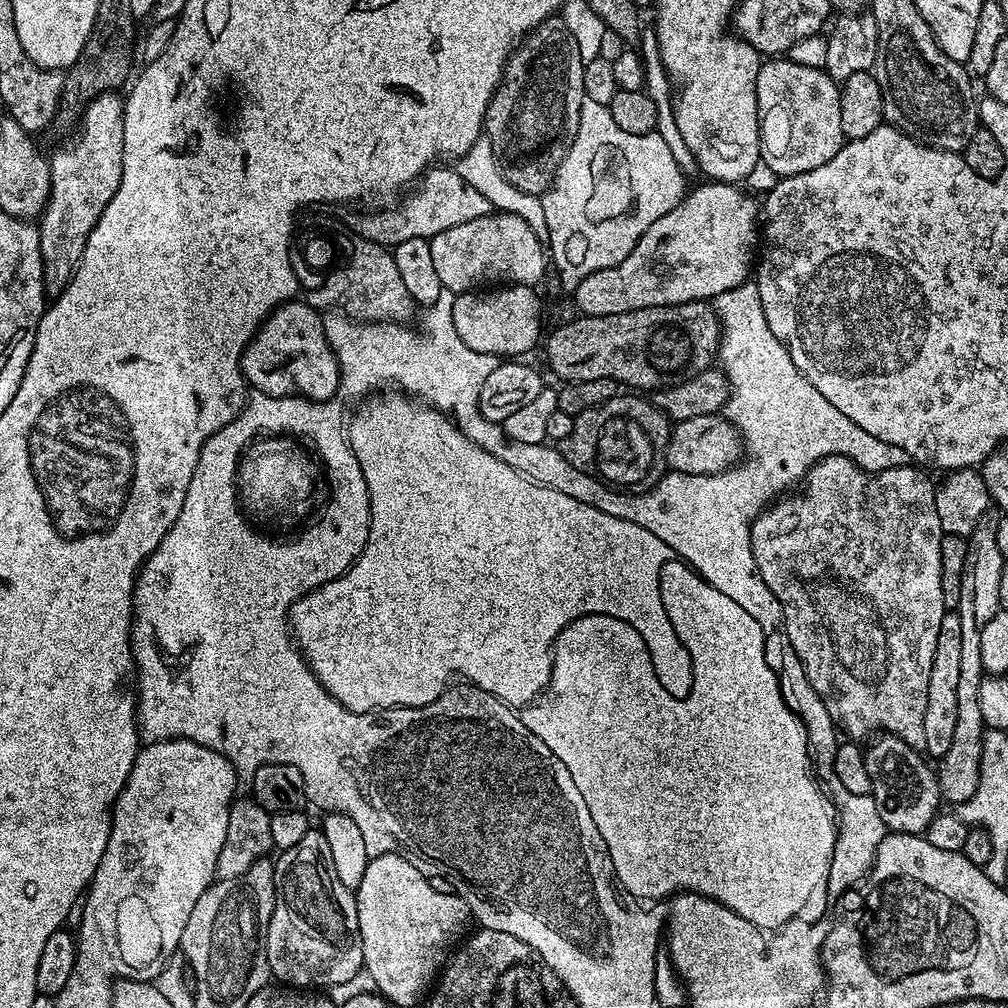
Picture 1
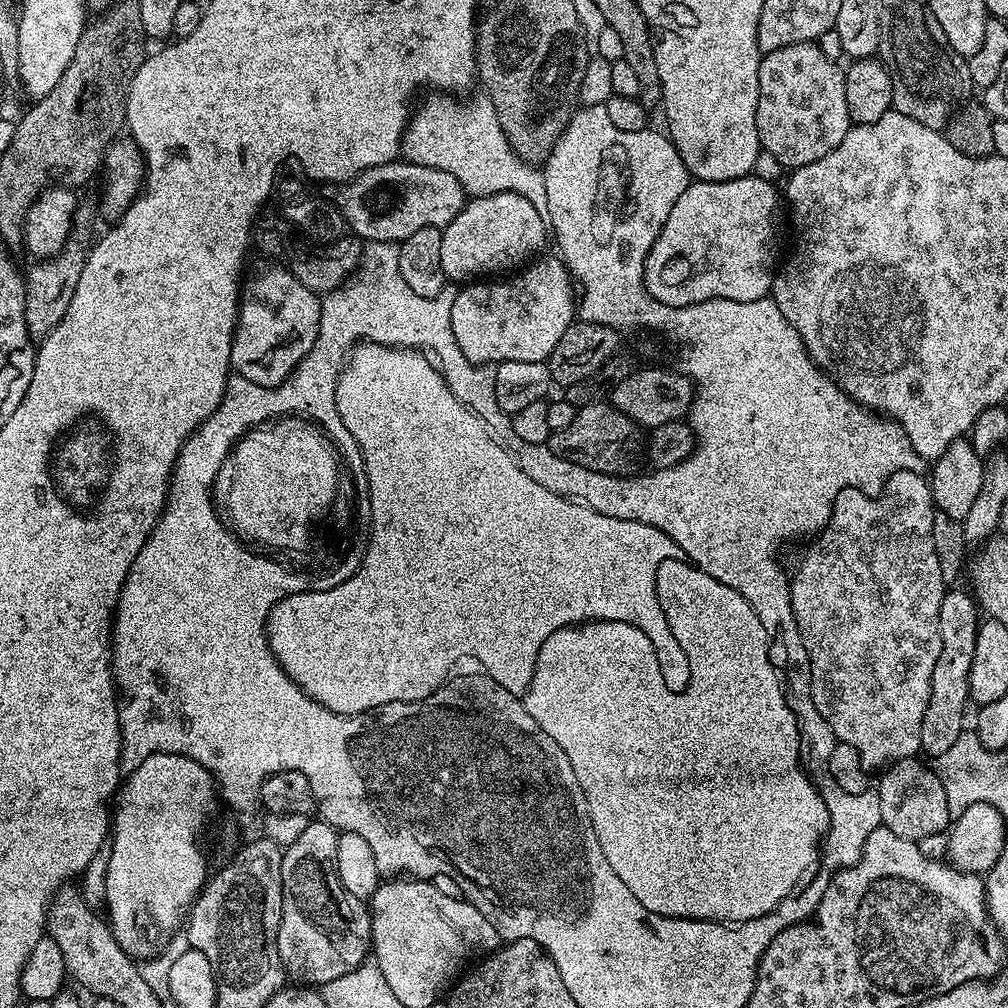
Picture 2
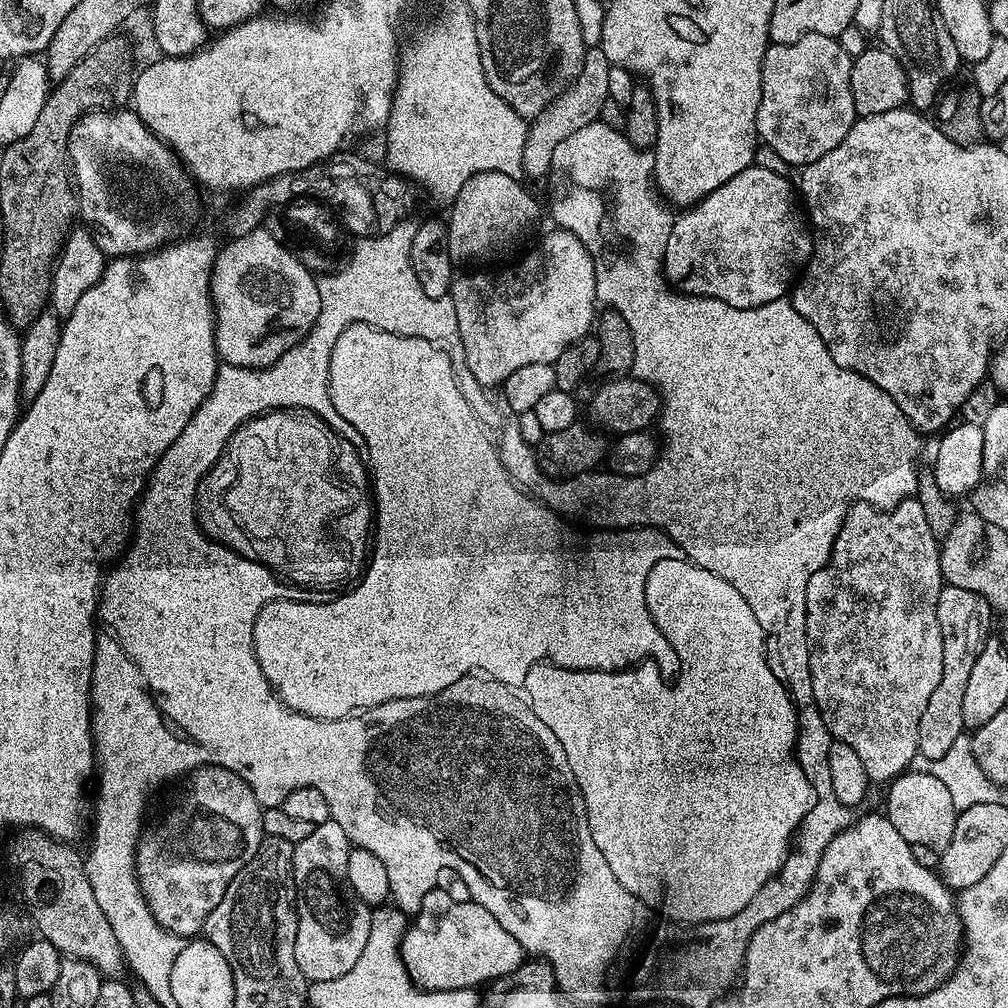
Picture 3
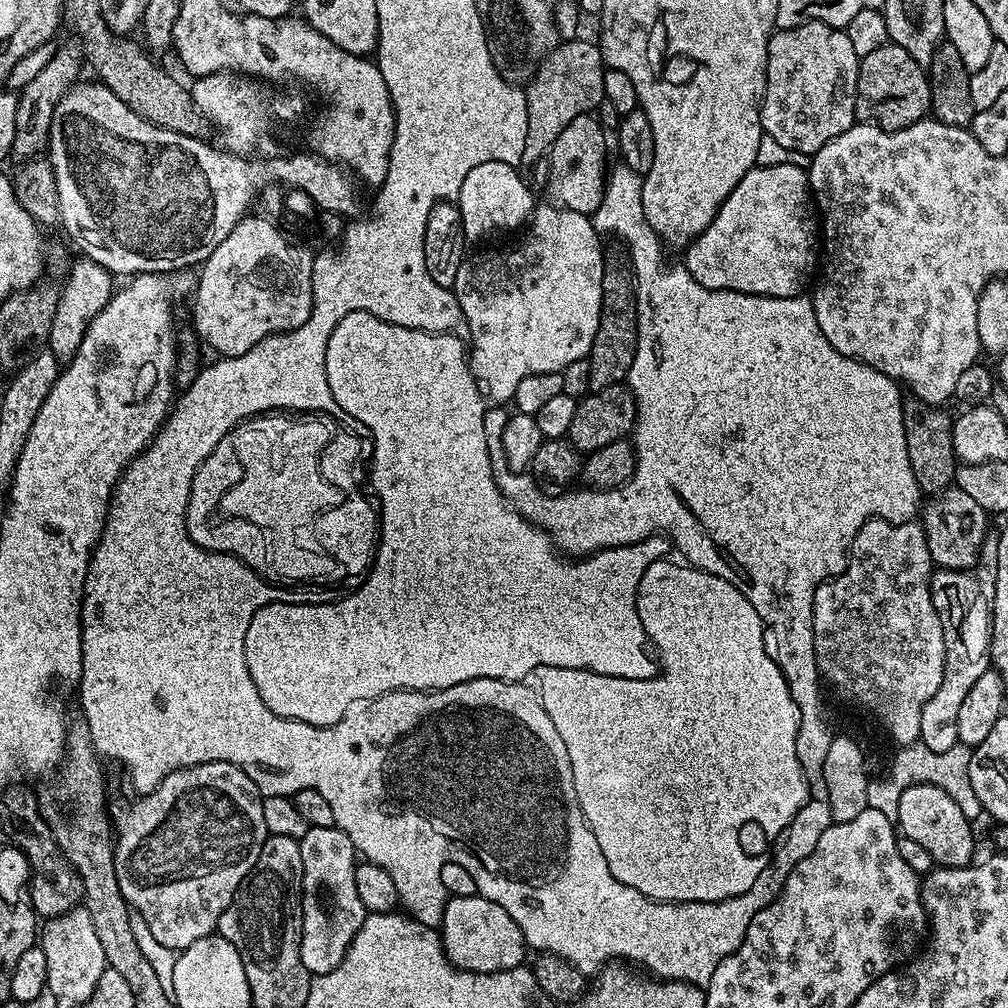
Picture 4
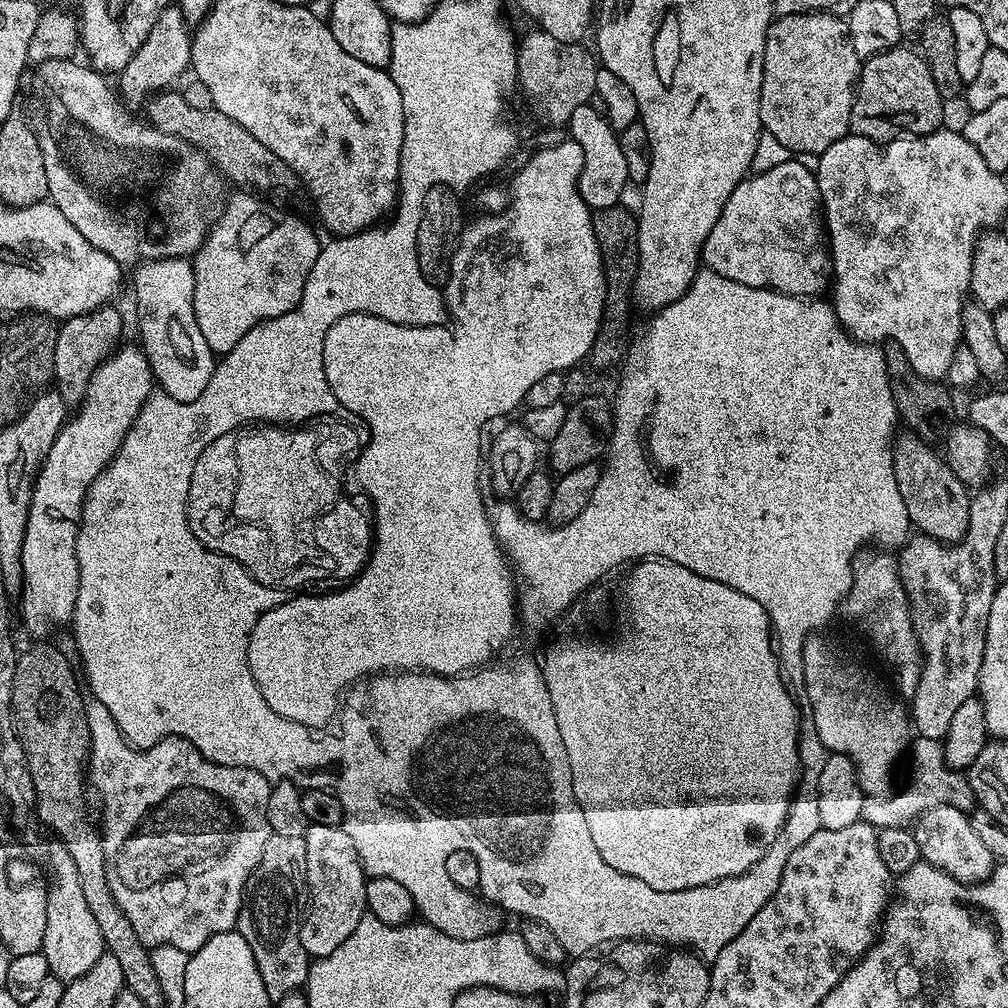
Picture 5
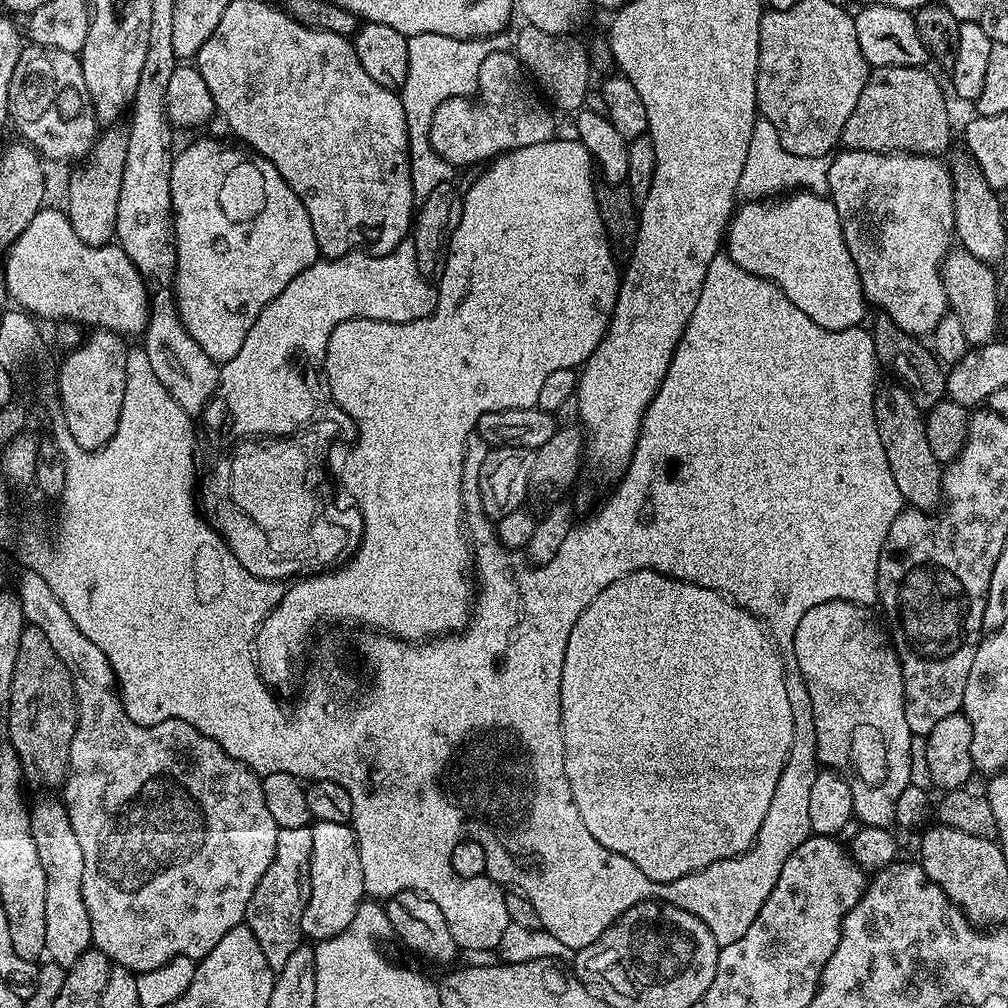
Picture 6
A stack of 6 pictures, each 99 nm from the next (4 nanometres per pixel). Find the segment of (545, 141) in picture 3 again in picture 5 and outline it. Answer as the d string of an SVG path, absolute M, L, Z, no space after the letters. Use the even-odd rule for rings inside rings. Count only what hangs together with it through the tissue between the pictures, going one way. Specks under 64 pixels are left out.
M539 28L533 31L524 40L521 39L517 47L518 85L520 84L528 108L536 121L546 126L567 125L575 109L589 103L596 93L598 64L595 55L589 49L587 51L583 43L558 42Z

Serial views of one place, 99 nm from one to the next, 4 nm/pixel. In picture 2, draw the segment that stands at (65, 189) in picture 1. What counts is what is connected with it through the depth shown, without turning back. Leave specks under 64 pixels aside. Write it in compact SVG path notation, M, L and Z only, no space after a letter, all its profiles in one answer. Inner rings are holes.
M77 223L58 255L41 259L32 269L27 269L24 278L26 330L33 341L44 340L54 330L54 326L62 322L62 317L70 307L70 298L74 298L78 278L82 278L82 266L86 262L89 251L88 228L84 224Z

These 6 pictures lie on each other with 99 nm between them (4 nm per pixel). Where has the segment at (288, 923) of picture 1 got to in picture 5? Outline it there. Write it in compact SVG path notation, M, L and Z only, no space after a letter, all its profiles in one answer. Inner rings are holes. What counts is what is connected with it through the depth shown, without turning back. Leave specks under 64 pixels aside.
M309 824L303 835L306 842L306 911L300 922L300 937L302 946L308 952L309 957L319 958L334 954L334 950L346 941L353 933L360 919L366 913L366 886L364 885L366 873L360 864L358 850L354 850L354 841L350 834L346 834L343 826L318 826Z

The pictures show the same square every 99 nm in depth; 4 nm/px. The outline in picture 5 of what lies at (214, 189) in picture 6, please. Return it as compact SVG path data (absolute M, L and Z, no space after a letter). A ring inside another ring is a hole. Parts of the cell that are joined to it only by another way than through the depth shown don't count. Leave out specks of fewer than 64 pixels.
M236 190L233 196L231 193L223 205L220 219L212 225L212 231L191 261L194 270L194 314L198 318L198 330L202 330L206 346L210 346L214 354L232 351L242 336L256 324L297 308L306 278L322 247L322 240L312 233L306 221L259 198L248 190Z

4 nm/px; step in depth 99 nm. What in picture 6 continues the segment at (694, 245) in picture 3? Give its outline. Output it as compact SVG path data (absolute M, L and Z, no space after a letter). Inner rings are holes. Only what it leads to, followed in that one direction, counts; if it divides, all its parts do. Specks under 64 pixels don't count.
M792 190L783 198L771 202L764 198L744 202L741 208L739 205L733 211L728 221L726 254L742 270L771 280L786 294L786 298L790 298L790 302L794 302L794 306L798 306L798 310L802 310L802 314L806 314L806 318L826 330L837 332L865 323L864 311L869 311L870 305L864 298L864 287L854 266L854 258L850 258L850 250L846 250L846 238L842 234L838 210L834 210L834 202L827 195Z

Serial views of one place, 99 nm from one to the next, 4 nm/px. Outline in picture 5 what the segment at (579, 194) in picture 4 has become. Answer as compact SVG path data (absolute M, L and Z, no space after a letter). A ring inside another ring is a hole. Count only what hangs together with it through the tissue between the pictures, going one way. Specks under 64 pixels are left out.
M591 103L575 109L566 125L569 139L582 147L583 170L579 176L579 194L593 211L615 207L621 200L625 186L629 185L629 171L623 157L619 135L609 125L603 113L594 110Z

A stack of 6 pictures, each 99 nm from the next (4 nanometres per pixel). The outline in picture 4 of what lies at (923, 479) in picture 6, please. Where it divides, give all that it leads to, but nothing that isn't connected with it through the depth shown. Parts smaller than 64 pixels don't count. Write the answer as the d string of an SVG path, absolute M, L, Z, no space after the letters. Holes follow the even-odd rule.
M955 486L935 493L929 500L932 501L929 504L927 501L922 508L922 523L933 565L937 569L949 568L955 572L975 569L980 563L980 551L984 540L990 534L989 513L984 512L982 506L978 506L978 502L970 498L970 494Z

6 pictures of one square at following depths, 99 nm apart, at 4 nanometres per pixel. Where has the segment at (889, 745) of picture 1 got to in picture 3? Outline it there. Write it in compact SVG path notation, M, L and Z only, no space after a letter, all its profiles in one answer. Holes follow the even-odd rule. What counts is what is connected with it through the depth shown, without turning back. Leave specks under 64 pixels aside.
M905 770L887 785L886 791L888 821L892 823L894 830L898 830L898 834L902 834L902 838L906 838L908 844L930 846L937 850L950 846L958 809L954 806L950 791L942 784L941 779L926 772Z

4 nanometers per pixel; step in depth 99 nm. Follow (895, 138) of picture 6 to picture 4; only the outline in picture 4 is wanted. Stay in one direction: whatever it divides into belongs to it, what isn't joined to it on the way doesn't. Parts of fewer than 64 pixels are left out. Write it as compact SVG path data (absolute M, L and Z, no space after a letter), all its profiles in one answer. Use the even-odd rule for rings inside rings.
M889 42L860 57L856 87L857 121L876 124L889 130L905 128L925 119L931 110L932 87L925 65L910 58L910 54L902 50L902 46Z

